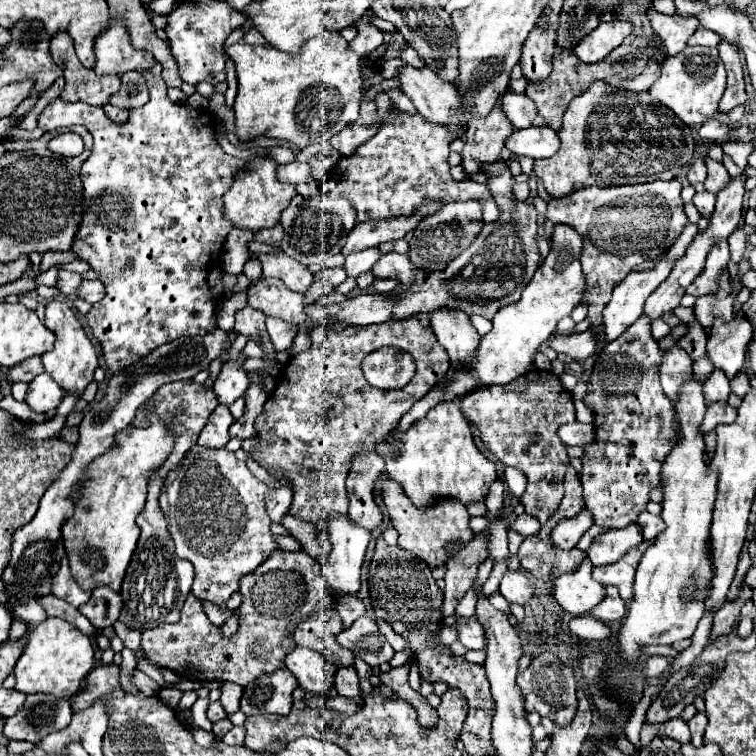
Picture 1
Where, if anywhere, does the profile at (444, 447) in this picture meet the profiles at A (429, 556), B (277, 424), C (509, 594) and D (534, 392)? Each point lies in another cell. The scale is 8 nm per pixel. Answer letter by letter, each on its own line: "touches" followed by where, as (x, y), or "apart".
A: touches (395, 480)
B: touches (383, 437)
C: apart
D: touches (462, 412)

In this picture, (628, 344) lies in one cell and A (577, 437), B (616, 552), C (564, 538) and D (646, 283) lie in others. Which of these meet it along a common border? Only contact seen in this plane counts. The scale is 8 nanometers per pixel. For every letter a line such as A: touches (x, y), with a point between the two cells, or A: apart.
A: touches (593, 437)
B: touches (622, 527)
C: touches (591, 514)
D: touches (625, 329)

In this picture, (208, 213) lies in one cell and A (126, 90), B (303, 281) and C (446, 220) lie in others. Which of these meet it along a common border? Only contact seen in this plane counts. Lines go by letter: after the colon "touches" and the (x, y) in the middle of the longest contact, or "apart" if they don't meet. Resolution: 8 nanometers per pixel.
A: touches (148, 91)
B: apart
C: apart

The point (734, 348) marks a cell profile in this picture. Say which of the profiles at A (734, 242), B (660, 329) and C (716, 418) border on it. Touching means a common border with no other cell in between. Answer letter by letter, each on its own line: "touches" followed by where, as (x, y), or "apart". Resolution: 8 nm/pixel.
A: apart
B: apart
C: apart

